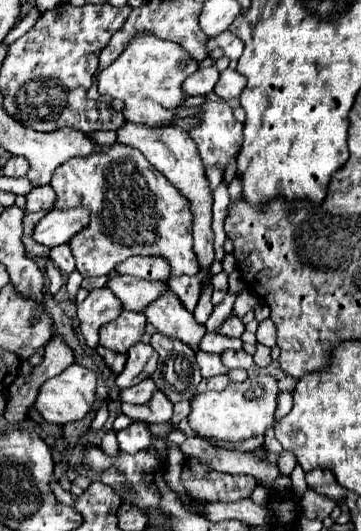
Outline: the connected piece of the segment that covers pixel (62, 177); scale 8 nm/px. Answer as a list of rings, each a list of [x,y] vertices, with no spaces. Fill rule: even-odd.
[[[114,142],[106,150],[94,152],[86,158],[84,156],[72,158],[56,168],[50,186],[54,186],[54,192],[56,192],[56,204],[54,204],[56,210],[68,210],[76,206],[84,206],[90,210],[90,224],[76,236],[72,236],[72,240],[68,242],[76,258],[76,268],[84,278],[110,274],[112,270],[116,270],[120,262],[124,262],[126,258],[134,254],[140,254],[140,256],[162,254],[164,258],[170,260],[174,276],[178,274],[194,276],[198,272],[196,254],[192,250],[194,214],[188,206],[190,202],[182,196],[180,190],[172,186],[170,180],[166,180],[162,172],[150,166],[148,158],[140,154],[140,150]]]

